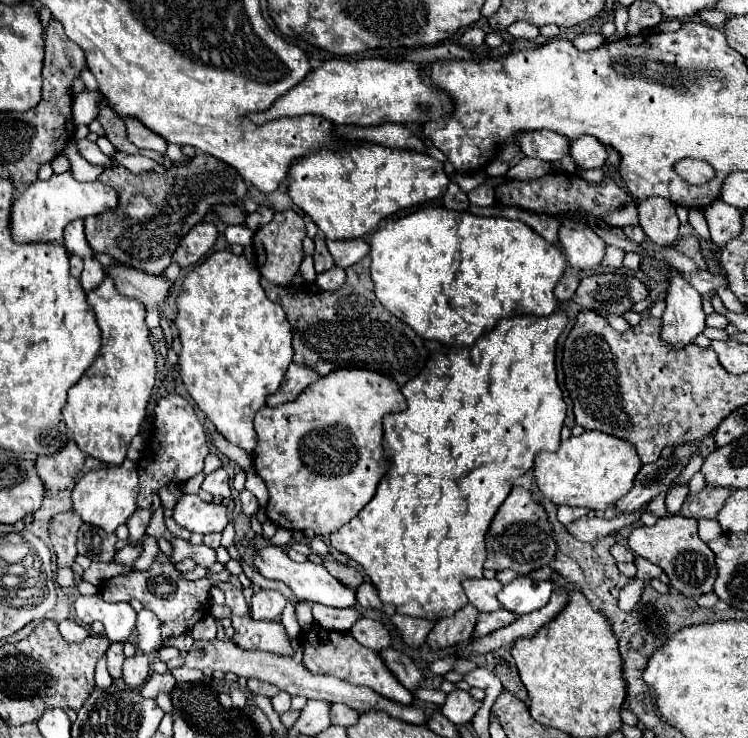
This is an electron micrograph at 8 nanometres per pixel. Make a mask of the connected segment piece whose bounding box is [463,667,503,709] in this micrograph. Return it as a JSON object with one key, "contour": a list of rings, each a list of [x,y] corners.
{"contour":[[[483,667],[473,669],[471,673],[463,675],[463,679],[465,679],[471,687],[479,687],[479,689],[485,691],[485,699],[481,701],[481,707],[487,707],[487,709],[491,709],[491,705],[495,703],[495,699],[497,699],[499,693],[503,691],[503,685],[501,685],[499,677],[493,675],[491,671],[483,669]]]}

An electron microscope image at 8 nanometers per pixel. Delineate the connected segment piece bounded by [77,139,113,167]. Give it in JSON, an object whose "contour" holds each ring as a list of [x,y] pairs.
{"contour":[[[79,139],[77,149],[83,159],[87,159],[91,165],[101,165],[101,167],[111,167],[111,159],[103,155],[103,151],[97,147],[97,143],[91,143],[89,139]]]}

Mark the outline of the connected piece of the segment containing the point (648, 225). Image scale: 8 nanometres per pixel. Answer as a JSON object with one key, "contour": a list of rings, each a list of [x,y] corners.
{"contour":[[[663,197],[641,201],[639,225],[651,243],[661,247],[673,245],[679,233],[679,219],[675,215],[675,205],[671,205],[671,201],[663,201]]]}

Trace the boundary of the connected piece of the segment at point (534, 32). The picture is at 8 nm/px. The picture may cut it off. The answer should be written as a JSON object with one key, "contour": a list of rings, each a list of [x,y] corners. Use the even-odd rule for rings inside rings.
{"contour":[[[517,21],[517,23],[509,25],[507,31],[513,37],[521,37],[521,39],[535,39],[539,35],[539,27],[533,23],[527,23],[527,21]]]}

